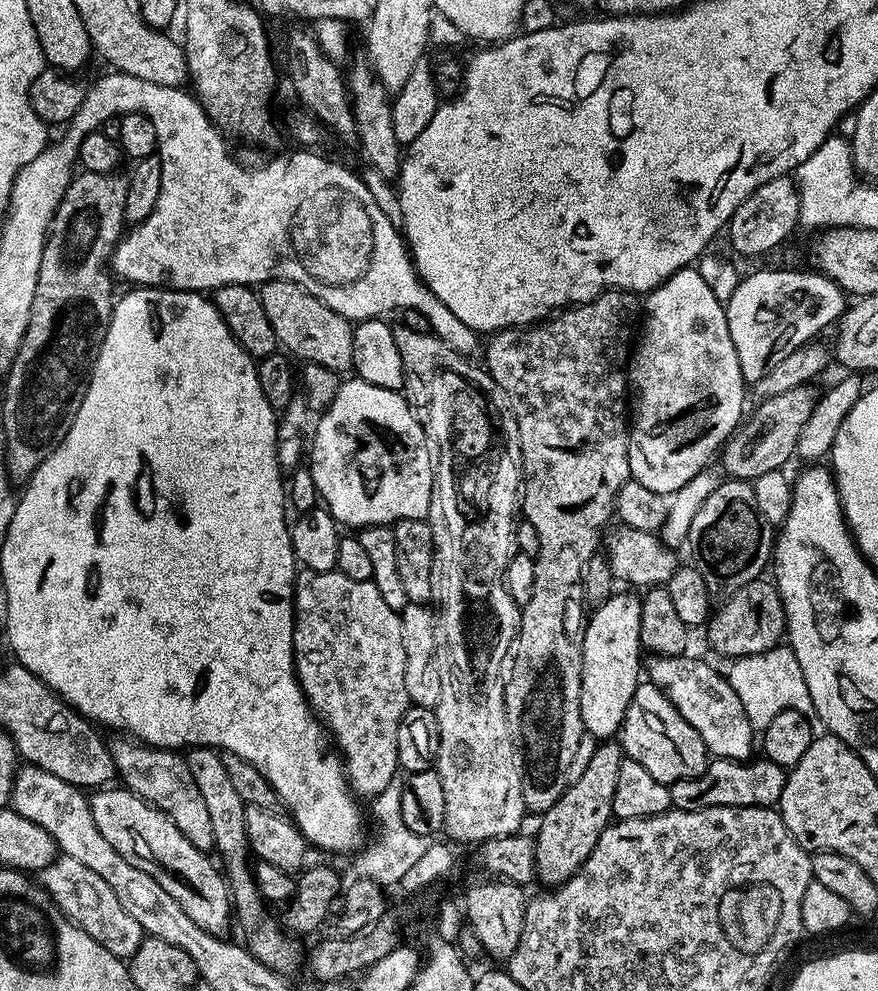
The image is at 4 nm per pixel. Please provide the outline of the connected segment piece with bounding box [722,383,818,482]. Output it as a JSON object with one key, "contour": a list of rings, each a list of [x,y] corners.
{"contour":[[[811,383],[796,386],[777,397],[761,399],[753,410],[752,417],[745,419],[731,436],[727,437],[722,448],[724,454],[723,471],[733,480],[749,482],[762,478],[762,474],[779,472],[785,467],[788,459],[796,456],[798,434],[802,434],[802,426],[806,426],[810,414],[818,399]]]}

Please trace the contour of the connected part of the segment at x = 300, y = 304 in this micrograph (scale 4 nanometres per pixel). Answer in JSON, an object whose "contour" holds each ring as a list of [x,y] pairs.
{"contour":[[[268,280],[259,285],[258,295],[270,326],[274,326],[277,341],[297,361],[300,359],[300,362],[317,363],[339,374],[352,368],[353,325],[342,314],[330,310],[330,306],[322,303],[317,296],[289,280]]]}

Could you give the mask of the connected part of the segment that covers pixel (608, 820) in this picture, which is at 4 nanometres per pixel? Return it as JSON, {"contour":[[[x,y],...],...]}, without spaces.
{"contour":[[[600,742],[590,752],[586,770],[576,772],[564,793],[539,817],[540,829],[534,832],[536,849],[536,875],[544,886],[559,886],[571,880],[576,871],[590,858],[602,830],[613,823],[614,789],[618,783],[618,766],[626,758],[623,748],[616,742]]]}

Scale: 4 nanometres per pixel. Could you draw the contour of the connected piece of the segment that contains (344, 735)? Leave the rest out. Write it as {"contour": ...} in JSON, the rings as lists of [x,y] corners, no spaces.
{"contour":[[[300,570],[296,573],[292,633],[294,634],[292,648],[296,651],[296,681],[300,684],[300,689],[304,691],[304,697],[308,699],[309,708],[312,709],[321,725],[330,733],[331,739],[334,741],[335,747],[342,757],[349,788],[360,798],[363,798],[363,796],[367,796],[367,798],[377,796],[383,790],[385,783],[394,776],[392,764],[394,768],[394,765],[397,763],[396,743],[398,742],[398,726],[410,707],[410,701],[406,694],[406,646],[402,642],[400,613],[390,610],[390,606],[386,606],[386,602],[382,599],[382,594],[378,594],[378,586],[373,584],[371,580],[354,582],[354,578],[346,578],[346,574],[338,571],[310,572]]]}

